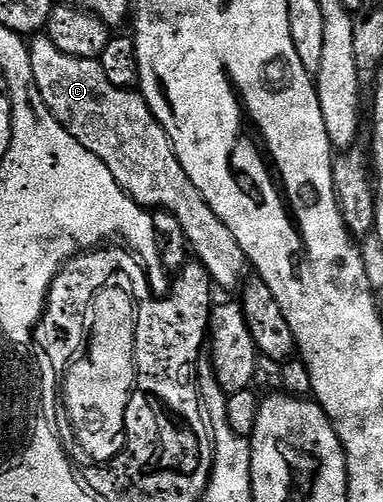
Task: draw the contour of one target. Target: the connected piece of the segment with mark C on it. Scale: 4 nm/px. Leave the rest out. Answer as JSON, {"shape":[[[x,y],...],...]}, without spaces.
{"shape":[[[45,34],[35,35],[29,45],[32,74],[36,74],[40,98],[44,98],[48,110],[62,123],[64,130],[112,170],[112,178],[116,178],[136,203],[147,210],[176,214],[176,222],[180,222],[180,230],[184,230],[193,259],[206,267],[215,285],[230,292],[241,289],[248,276],[248,261],[244,250],[240,250],[240,242],[232,238],[232,230],[216,218],[212,206],[208,206],[200,190],[192,186],[192,178],[184,174],[184,166],[180,166],[180,158],[176,158],[168,134],[160,122],[156,122],[141,91],[112,86],[112,82],[104,78],[104,70],[97,60],[72,58],[56,50]]]}

